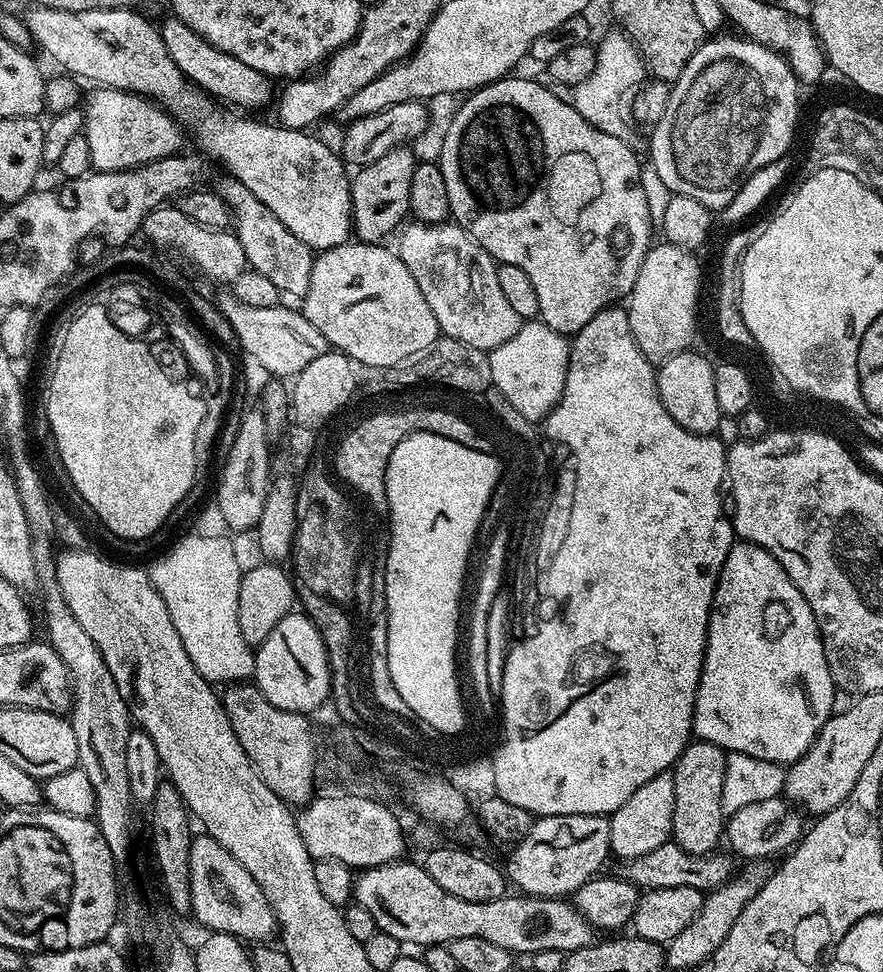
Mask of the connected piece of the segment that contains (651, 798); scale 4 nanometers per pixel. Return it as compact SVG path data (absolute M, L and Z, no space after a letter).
M662 770L657 776L652 776L650 782L642 782L629 792L628 797L611 813L610 826L611 855L617 856L620 862L627 862L634 858L642 858L642 854L650 854L650 850L658 850L658 846L672 840L672 823L674 822L674 778L671 771Z

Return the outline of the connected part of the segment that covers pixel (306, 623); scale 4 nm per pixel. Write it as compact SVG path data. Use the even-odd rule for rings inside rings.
M293 610L288 613L286 618L282 618L282 622L278 622L278 626L274 626L274 630L270 630L270 638L263 640L255 649L255 653L254 683L265 698L274 702L274 706L278 706L278 710L312 714L315 708L323 706L324 700L326 704L332 691L332 674L328 667L328 654L324 649L323 638L316 629L316 623L303 611Z

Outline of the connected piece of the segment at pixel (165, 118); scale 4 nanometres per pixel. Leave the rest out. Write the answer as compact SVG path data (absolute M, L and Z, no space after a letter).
M96 86L83 105L86 142L90 142L90 158L97 172L121 172L158 158L177 155L184 144L181 121L155 100L117 88Z

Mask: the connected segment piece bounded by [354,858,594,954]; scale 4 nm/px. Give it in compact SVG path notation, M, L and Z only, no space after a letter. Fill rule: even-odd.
M401 858L390 864L365 868L354 880L355 903L366 906L366 910L374 914L377 929L400 940L401 945L447 946L458 938L486 938L486 942L495 942L497 946L502 946L502 950L510 950L514 954L531 954L538 950L558 950L567 954L582 950L594 942L592 925L567 899L505 894L502 898L494 898L494 902L466 902L462 898L454 898L454 894L446 894L446 890L442 890L442 886L438 886L438 882L434 882L434 878L430 878L419 863L407 864L406 861Z

